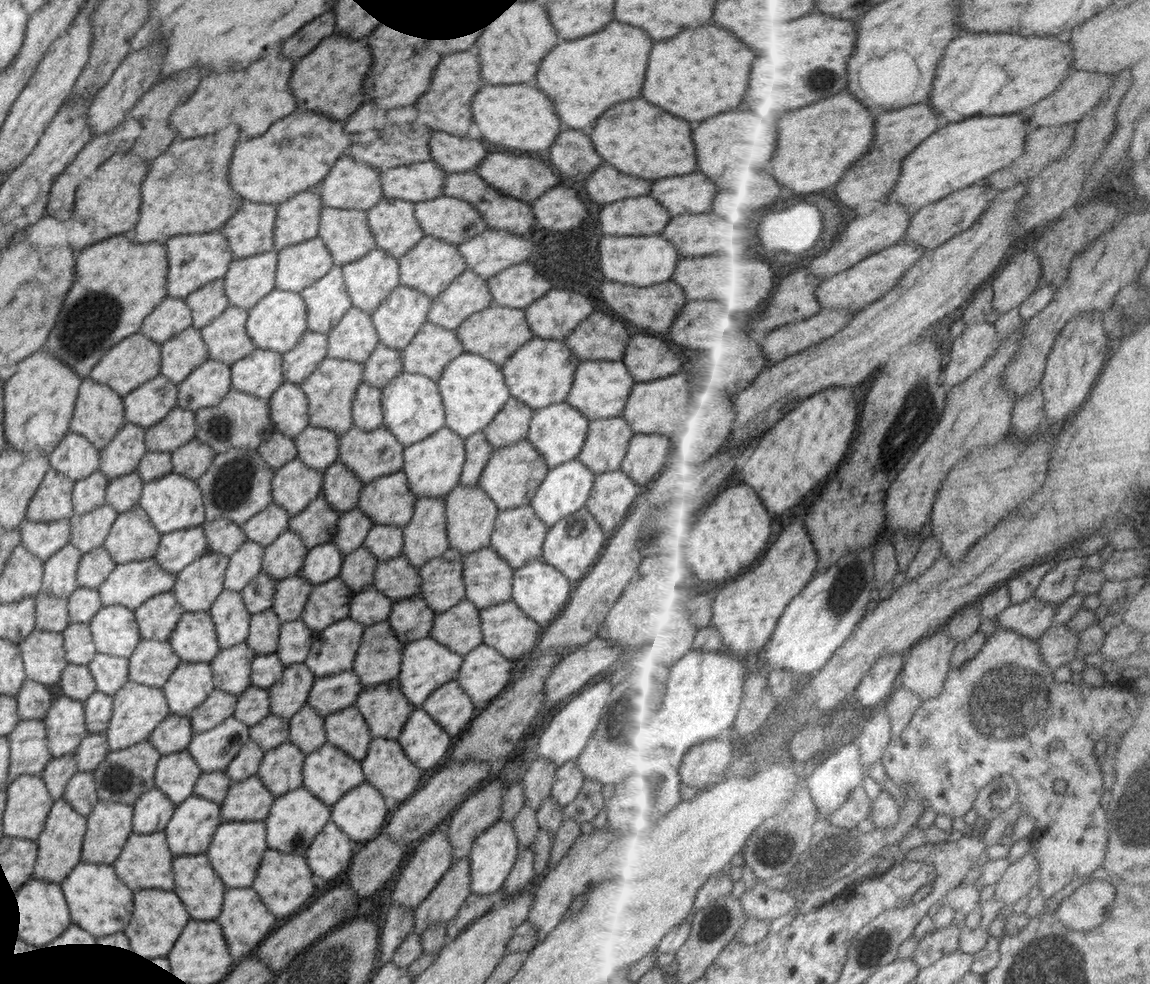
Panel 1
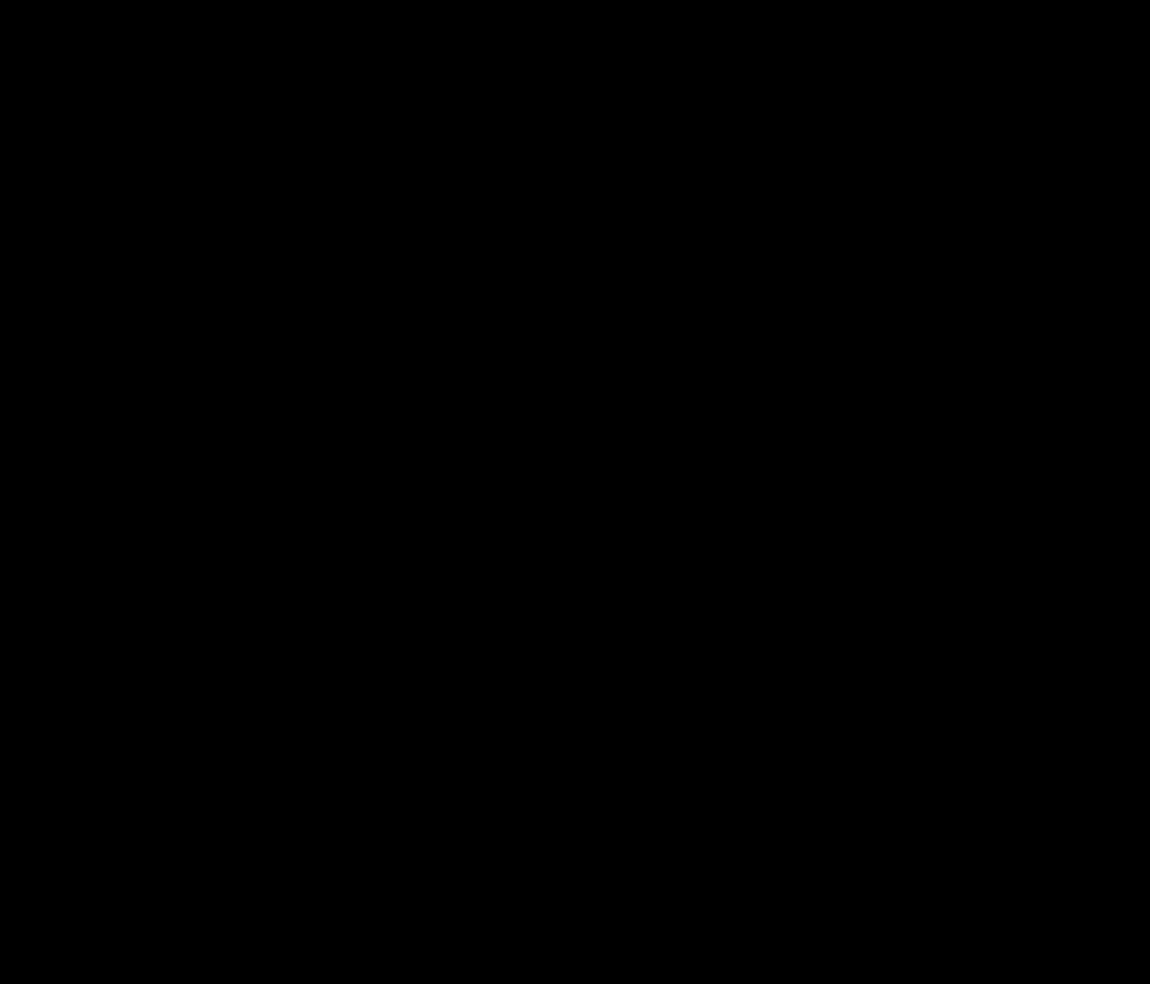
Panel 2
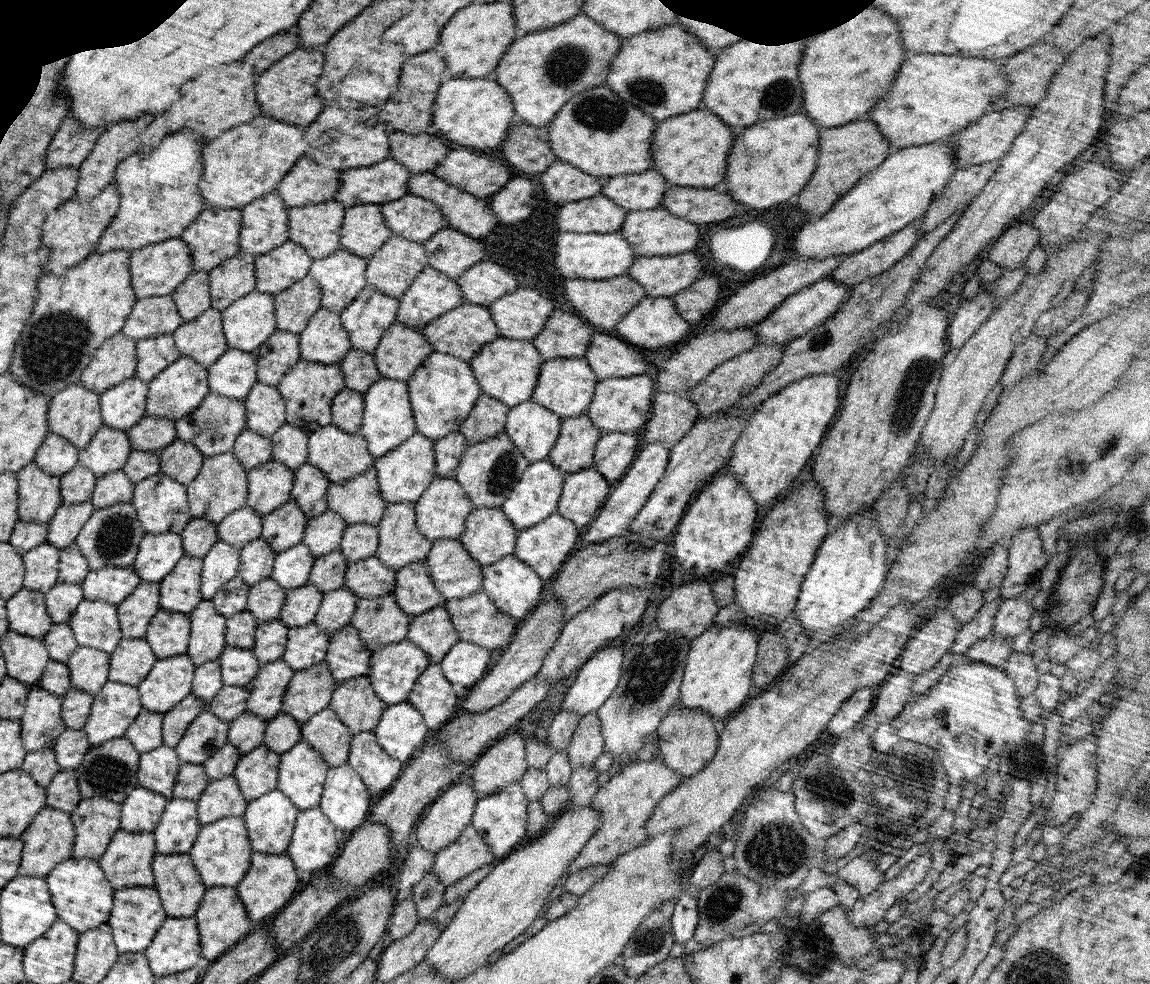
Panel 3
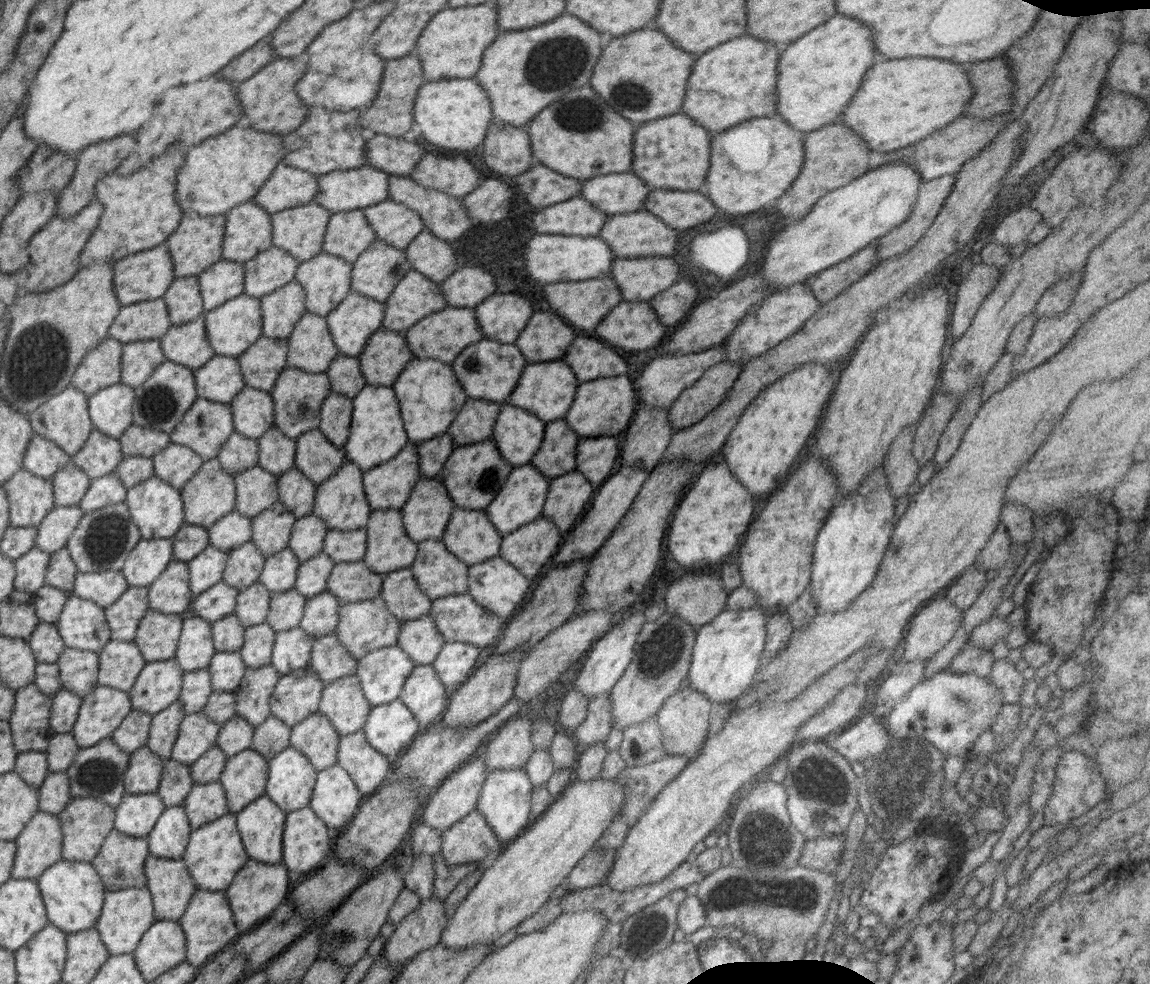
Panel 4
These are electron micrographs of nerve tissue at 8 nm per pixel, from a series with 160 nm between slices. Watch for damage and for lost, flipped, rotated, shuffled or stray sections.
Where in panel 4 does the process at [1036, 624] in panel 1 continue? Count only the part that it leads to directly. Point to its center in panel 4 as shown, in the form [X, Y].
[971, 659]

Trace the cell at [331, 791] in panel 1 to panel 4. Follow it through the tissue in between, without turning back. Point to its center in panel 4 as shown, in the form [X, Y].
[291, 776]

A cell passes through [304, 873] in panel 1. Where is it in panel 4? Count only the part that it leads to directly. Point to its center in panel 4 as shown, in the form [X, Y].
[259, 888]

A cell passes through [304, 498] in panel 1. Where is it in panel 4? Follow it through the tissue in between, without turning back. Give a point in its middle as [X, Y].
[256, 490]

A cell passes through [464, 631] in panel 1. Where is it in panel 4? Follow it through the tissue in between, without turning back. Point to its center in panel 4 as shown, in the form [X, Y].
[421, 638]

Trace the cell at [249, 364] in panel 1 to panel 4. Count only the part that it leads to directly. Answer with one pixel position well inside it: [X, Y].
[221, 381]

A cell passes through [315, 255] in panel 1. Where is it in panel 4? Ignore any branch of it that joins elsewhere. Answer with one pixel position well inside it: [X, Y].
[266, 272]

